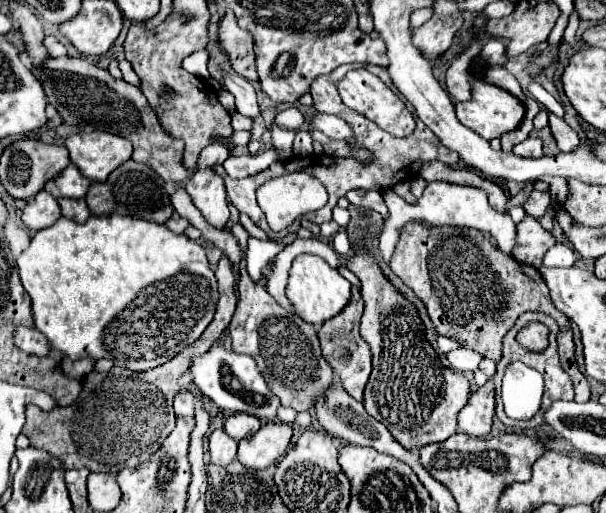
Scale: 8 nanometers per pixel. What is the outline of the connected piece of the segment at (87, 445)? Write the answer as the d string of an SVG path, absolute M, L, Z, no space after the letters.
M222 256L216 268L218 292L220 300L216 304L216 314L206 334L190 346L190 350L182 350L178 358L156 366L146 372L132 372L124 368L110 368L108 372L90 372L82 380L80 396L66 408L56 408L52 412L44 412L34 404L25 409L26 422L22 434L28 436L32 448L40 448L60 458L66 468L88 468L90 472L112 472L118 474L124 468L134 468L146 462L164 442L164 438L174 430L174 396L180 392L180 376L190 370L192 358L206 354L210 346L218 340L222 330L228 326L234 308L234 274L230 274L230 262Z

